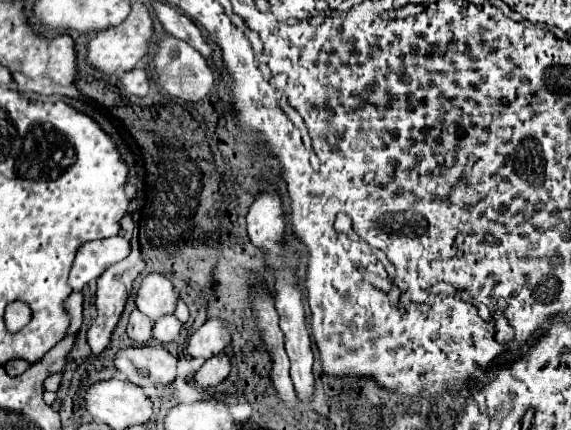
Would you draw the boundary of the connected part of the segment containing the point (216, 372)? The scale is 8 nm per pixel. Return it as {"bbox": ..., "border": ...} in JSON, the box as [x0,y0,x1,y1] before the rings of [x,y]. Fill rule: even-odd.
{"bbox":[194,353,230,389],"border":[[[220,353],[220,355],[214,355],[212,359],[208,359],[194,375],[194,383],[200,387],[200,389],[212,389],[216,385],[220,385],[230,373],[230,359]]]}

